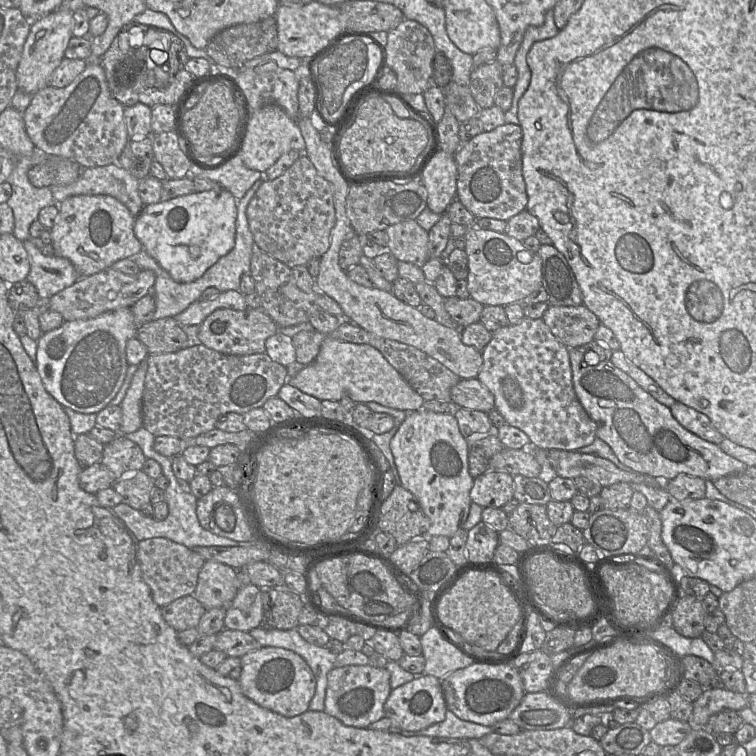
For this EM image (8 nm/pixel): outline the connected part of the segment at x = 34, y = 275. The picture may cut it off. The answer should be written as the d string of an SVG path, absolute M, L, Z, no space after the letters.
M31 237L22 242L29 256L30 272L27 279L36 287L40 298L50 298L81 278L75 266L66 258L53 255L46 256L34 246Z

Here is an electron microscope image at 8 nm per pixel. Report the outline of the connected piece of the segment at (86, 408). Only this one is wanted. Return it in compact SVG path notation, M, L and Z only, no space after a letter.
M125 307L91 319L64 321L60 327L42 333L37 341L36 367L45 389L63 407L80 413L98 413L109 405L124 381L129 366L126 344L137 331L131 308Z

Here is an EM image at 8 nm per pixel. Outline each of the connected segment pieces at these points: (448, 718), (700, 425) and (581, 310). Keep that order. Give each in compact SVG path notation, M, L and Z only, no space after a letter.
M447 709L445 719L443 721L435 723L422 730L401 730L401 735L480 739L491 732L493 732L491 726L480 725L471 721L462 720Z
M676 401L670 407L677 422L700 438L719 445L724 436L712 425L709 417L695 409Z
M584 304L550 305L542 319L556 339L568 348L580 347L594 340L600 325L597 316Z

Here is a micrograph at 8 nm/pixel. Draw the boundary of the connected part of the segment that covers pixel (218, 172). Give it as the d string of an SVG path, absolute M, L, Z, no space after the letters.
M240 154L215 170L203 170L191 165L185 177L192 180L195 177L211 179L230 191L236 199L241 199L252 185L262 177L262 173L246 167Z

